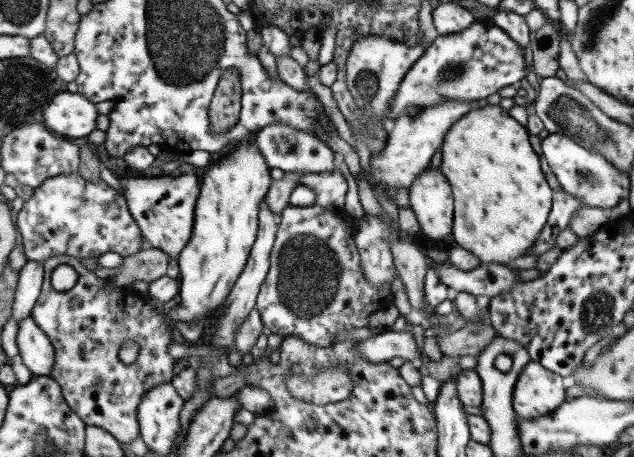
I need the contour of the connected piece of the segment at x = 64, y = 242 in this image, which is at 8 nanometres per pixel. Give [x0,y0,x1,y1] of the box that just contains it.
[16,171,145,262]

